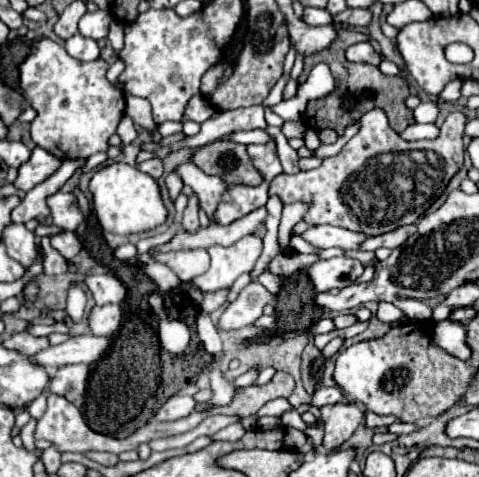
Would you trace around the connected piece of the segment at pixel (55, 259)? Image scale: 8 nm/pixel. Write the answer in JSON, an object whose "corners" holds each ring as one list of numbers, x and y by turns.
{"corners":[[41,237,41,245,45,249,45,273,47,275,59,275,67,271,67,261,49,247,49,237]]}

